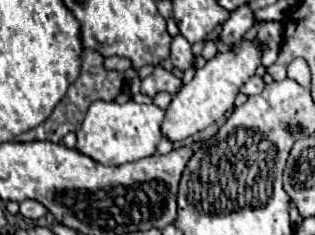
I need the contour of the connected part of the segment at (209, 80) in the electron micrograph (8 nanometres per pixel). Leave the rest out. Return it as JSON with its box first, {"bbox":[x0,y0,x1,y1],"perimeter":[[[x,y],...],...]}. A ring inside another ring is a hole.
{"bbox":[162,39,266,141],"perimeter":[[[246,39],[242,41],[242,45],[234,45],[232,49],[218,51],[210,61],[206,61],[202,69],[194,73],[192,81],[174,95],[172,103],[166,109],[162,133],[170,141],[182,141],[214,123],[223,125],[225,116],[230,115],[229,113],[234,110],[234,99],[240,87],[256,73],[264,49],[266,49],[264,43]]]}

